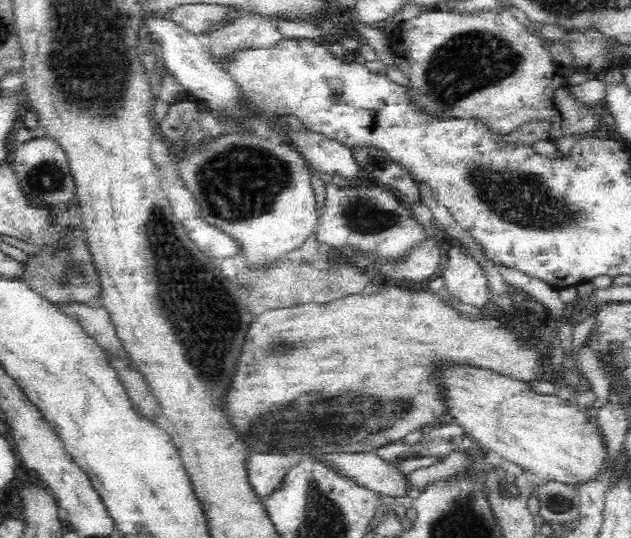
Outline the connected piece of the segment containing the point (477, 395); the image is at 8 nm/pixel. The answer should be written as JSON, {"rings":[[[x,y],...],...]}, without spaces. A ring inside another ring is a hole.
{"rings":[[[439,360],[429,379],[435,381],[444,412],[451,416],[469,436],[481,442],[481,448],[495,452],[503,459],[514,462],[523,470],[541,477],[543,482],[557,481],[575,485],[599,474],[603,466],[603,445],[594,423],[589,423],[584,410],[554,395],[536,393],[524,381],[499,374],[497,371],[454,362]]]}

